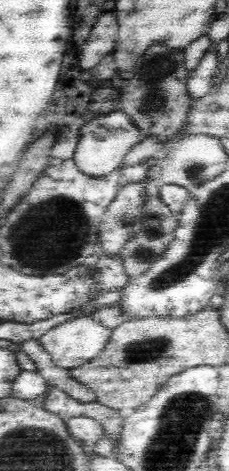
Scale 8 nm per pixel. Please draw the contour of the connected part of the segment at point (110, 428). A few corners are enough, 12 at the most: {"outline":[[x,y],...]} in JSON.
{"outline":[[49,385],[41,407],[65,423],[73,417],[95,419],[121,445],[123,411],[103,403],[79,403],[55,385]]}

